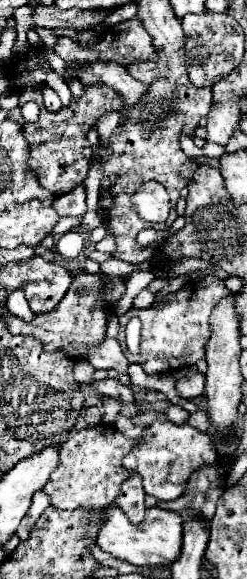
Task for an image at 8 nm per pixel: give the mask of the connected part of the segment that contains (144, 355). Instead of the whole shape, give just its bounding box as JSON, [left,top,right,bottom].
[118,274,230,374]

